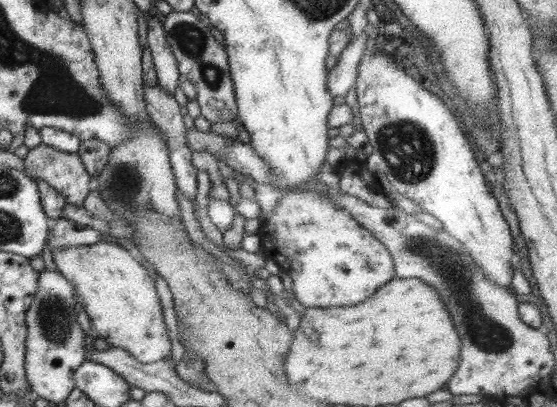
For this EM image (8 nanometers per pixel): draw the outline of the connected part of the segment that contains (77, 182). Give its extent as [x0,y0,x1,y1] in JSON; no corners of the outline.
[25,144,92,207]

